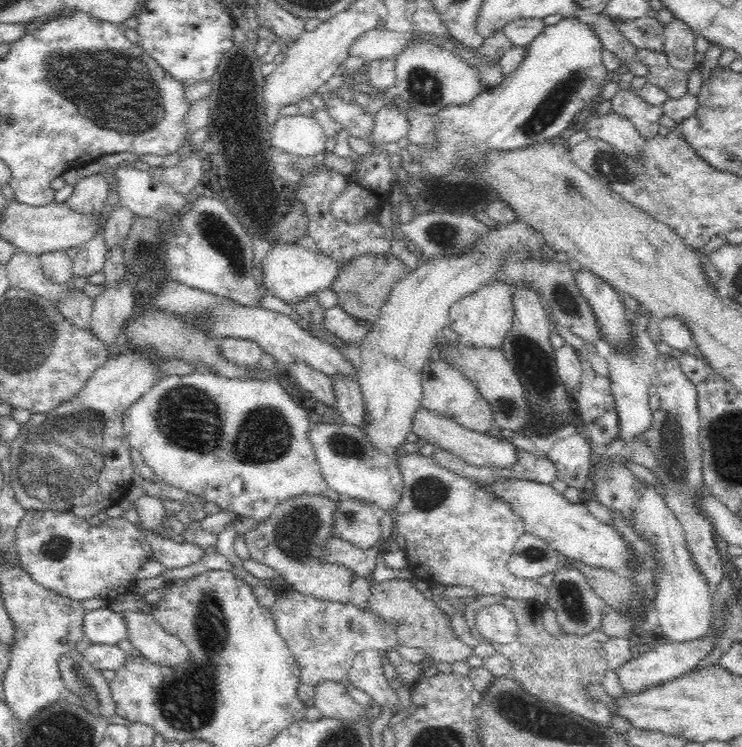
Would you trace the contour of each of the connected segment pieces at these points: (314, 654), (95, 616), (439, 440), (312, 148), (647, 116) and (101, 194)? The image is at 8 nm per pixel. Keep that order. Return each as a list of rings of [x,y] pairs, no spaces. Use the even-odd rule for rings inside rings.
[[[287,588],[278,593],[274,606],[268,609],[274,615],[278,633],[292,651],[304,684],[318,686],[326,680],[344,682],[353,658],[363,650],[387,652],[398,646],[396,633],[378,615],[370,610],[360,610],[351,602],[316,600],[313,596]]]
[[[109,606],[104,609],[86,610],[83,618],[84,639],[94,644],[116,645],[128,639],[128,627],[120,609]]]
[[[424,409],[417,413],[413,421],[414,434],[418,438],[424,438],[435,447],[440,447],[450,454],[461,458],[464,462],[470,463],[472,466],[486,466],[492,468],[512,468],[516,464],[517,448],[501,436],[490,436],[472,430],[467,430],[459,426],[454,420],[436,415],[436,413]]]
[[[279,117],[267,134],[272,137],[271,146],[296,156],[316,156],[326,151],[327,136],[313,117]]]
[[[620,89],[611,98],[611,110],[628,118],[644,140],[663,133],[660,118],[664,115],[662,106],[654,106],[639,97],[635,90]]]
[[[100,172],[80,178],[73,186],[73,193],[64,203],[74,212],[98,216],[104,212],[106,196],[110,192],[111,185],[112,183],[109,183]]]

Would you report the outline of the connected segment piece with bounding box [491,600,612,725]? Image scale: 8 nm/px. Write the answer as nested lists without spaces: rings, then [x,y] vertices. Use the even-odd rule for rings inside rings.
[[[506,600],[506,606],[513,612],[515,621],[518,626],[518,638],[510,644],[491,643],[498,654],[505,656],[505,659],[510,662],[512,669],[511,678],[513,678],[522,690],[525,690],[530,696],[536,697],[538,700],[550,702],[562,707],[564,710],[574,712],[588,721],[598,723],[600,725],[610,725],[612,714],[609,707],[600,700],[596,700],[586,691],[588,684],[602,684],[604,675],[608,668],[608,662],[605,659],[605,644],[608,636],[602,630],[594,630],[586,636],[576,636],[575,634],[568,635],[565,632],[561,637],[550,635],[541,619],[541,604],[533,600]]]

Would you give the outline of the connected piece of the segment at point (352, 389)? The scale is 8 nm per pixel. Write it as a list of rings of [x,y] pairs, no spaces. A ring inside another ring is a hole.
[[[334,375],[331,378],[335,392],[336,411],[342,415],[344,424],[356,426],[364,430],[366,426],[366,407],[357,377],[348,375]]]

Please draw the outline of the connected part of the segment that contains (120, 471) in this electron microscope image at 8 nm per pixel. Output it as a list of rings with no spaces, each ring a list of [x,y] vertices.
[[[134,350],[127,355],[110,357],[104,366],[92,373],[77,397],[46,414],[31,414],[28,422],[21,426],[18,436],[11,440],[9,456],[12,490],[25,511],[71,512],[74,516],[89,519],[126,498],[135,470],[122,419],[130,406],[164,376],[157,369],[159,362],[160,359],[148,353]]]

